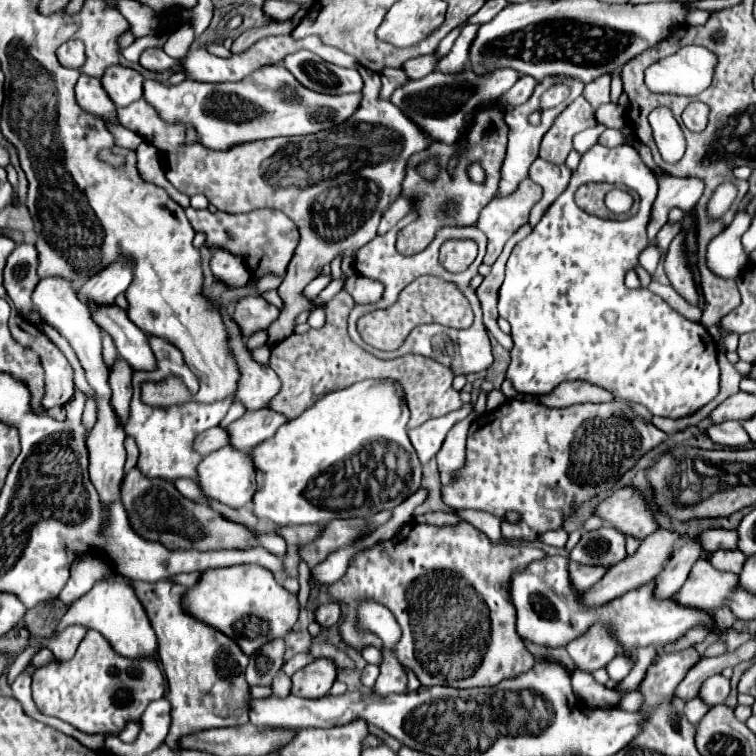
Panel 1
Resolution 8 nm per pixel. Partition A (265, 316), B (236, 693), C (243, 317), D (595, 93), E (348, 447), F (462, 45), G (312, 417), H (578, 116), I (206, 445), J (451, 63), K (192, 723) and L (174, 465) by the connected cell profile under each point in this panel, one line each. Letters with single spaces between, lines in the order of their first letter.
A C
B K
D
E G
F J
H
I
L

